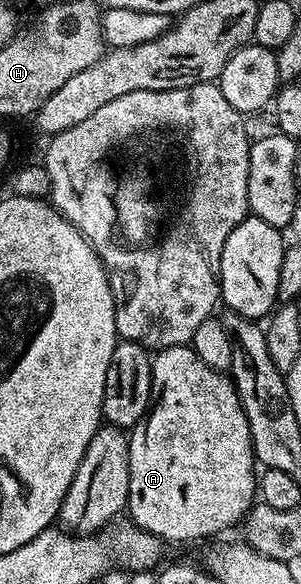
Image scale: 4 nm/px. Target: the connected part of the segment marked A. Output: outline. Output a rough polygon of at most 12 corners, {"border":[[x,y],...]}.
{"border":[[188,344],[152,362],[127,515],[161,541],[258,492],[236,385]]}

